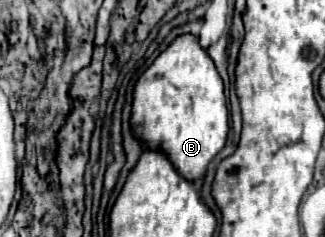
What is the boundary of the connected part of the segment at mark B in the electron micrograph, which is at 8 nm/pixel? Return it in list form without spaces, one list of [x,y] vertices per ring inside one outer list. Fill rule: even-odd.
[[[192,34],[178,36],[138,78],[132,96],[130,128],[144,150],[162,150],[178,166],[182,178],[196,182],[204,176],[210,160],[224,148],[228,136],[228,106],[222,78],[208,52]]]

